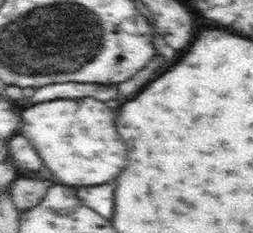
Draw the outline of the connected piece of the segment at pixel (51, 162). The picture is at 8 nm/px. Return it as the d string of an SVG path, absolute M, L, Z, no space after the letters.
M92 97L54 99L18 112L18 132L35 147L56 181L64 185L102 185L120 175L128 157L114 123L116 113Z

